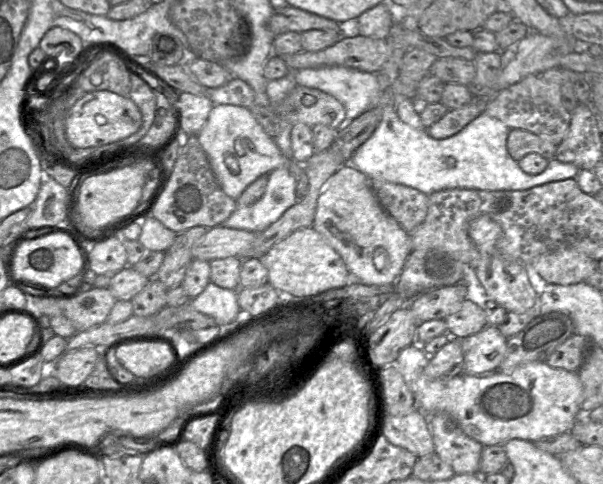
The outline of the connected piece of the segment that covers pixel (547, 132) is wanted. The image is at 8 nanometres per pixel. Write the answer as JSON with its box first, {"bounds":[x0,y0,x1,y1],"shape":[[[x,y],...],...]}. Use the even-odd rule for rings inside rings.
{"bounds":[484,68,583,145],"shape":[[[554,68],[526,76],[521,81],[500,92],[487,105],[484,114],[503,122],[509,129],[522,129],[555,145],[565,138],[571,113],[563,106],[561,87],[566,82],[575,83],[583,75],[564,68]]]}

